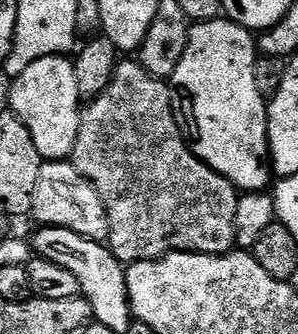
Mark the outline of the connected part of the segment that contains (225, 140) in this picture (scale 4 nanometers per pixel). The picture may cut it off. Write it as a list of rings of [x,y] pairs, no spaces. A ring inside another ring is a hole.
[[[219,16],[207,22],[195,22],[190,27],[184,56],[180,56],[180,64],[176,64],[172,79],[172,86],[176,91],[173,95],[174,119],[182,129],[182,137],[204,165],[230,181],[239,192],[262,192],[272,182],[272,171],[268,165],[268,102],[256,88],[254,75],[254,65],[259,57],[255,35],[242,26],[237,26],[229,18]]]

